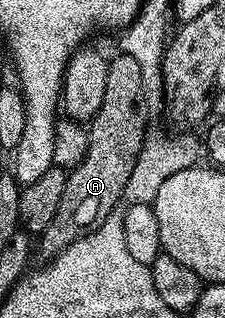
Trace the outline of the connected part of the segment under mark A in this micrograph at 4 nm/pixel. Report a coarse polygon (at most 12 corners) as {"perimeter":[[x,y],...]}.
{"perimeter":[[108,62],[87,125],[88,156],[67,173],[39,233],[58,252],[113,215],[146,143],[138,62]]}

